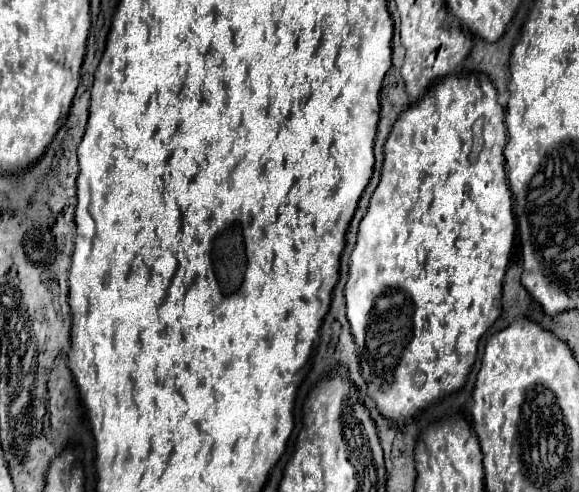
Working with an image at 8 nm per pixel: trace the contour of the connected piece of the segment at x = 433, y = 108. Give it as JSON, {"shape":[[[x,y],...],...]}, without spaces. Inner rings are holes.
{"shape":[[[465,74],[465,76],[449,76],[439,80],[417,104],[405,108],[385,142],[385,160],[381,170],[381,180],[373,198],[369,202],[369,210],[359,226],[357,246],[351,254],[349,264],[349,280],[345,286],[345,300],[347,300],[347,320],[351,324],[351,334],[355,336],[355,344],[359,348],[361,370],[363,378],[369,384],[369,396],[375,400],[377,408],[385,418],[393,422],[407,422],[419,410],[427,408],[429,404],[443,398],[447,392],[463,388],[469,368],[475,362],[479,338],[493,326],[493,322],[501,314],[501,284],[509,262],[509,252],[513,246],[515,234],[515,216],[513,216],[513,196],[507,184],[507,170],[503,150],[507,146],[507,130],[503,124],[505,110],[497,102],[497,90],[485,74]],[[421,378],[421,384],[415,382]]]}

